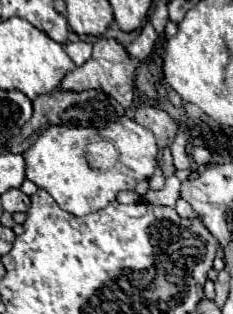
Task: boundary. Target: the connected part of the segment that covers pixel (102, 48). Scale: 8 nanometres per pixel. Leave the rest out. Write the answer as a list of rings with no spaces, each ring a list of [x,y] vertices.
[[[99,38],[93,46],[91,58],[83,66],[75,68],[73,72],[67,72],[67,76],[61,82],[61,88],[73,90],[73,92],[97,88],[97,90],[103,90],[105,94],[113,96],[123,108],[129,108],[133,102],[133,80],[135,80],[135,62],[127,54],[125,46],[119,44],[115,38]]]

